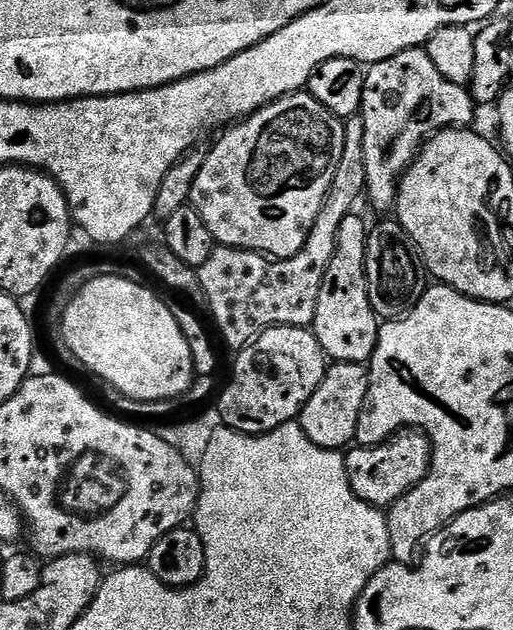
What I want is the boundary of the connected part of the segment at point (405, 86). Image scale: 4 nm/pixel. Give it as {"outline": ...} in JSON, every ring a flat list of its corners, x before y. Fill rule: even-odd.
{"outline":[[410,48,401,54,393,54,393,58,385,58,381,62,370,65,365,72,365,90,363,91,363,106,361,109,361,119,365,126,365,189,366,199,371,199,371,204,379,212,392,211,395,208,395,200,399,196,399,181,403,179,404,172,415,157,419,154,419,149,423,147,425,141,434,136,436,132,442,132,445,128,467,128,475,120,475,111,477,105,471,98,471,93,464,85,454,84,449,82,449,78,441,78,441,73,438,72,437,66,433,66,433,58,429,58,429,54,423,48]]}

